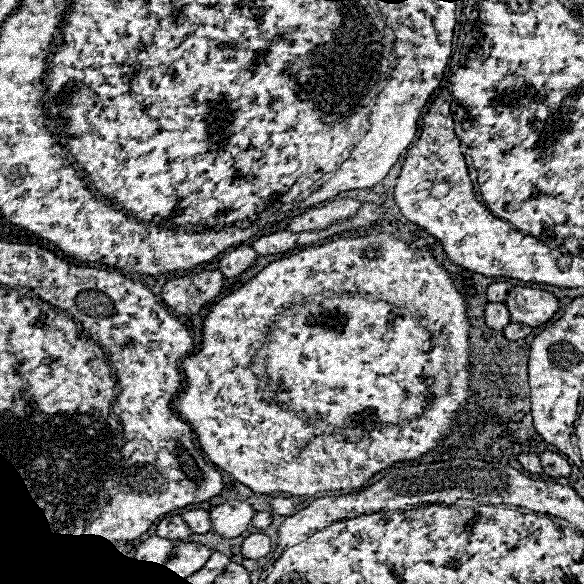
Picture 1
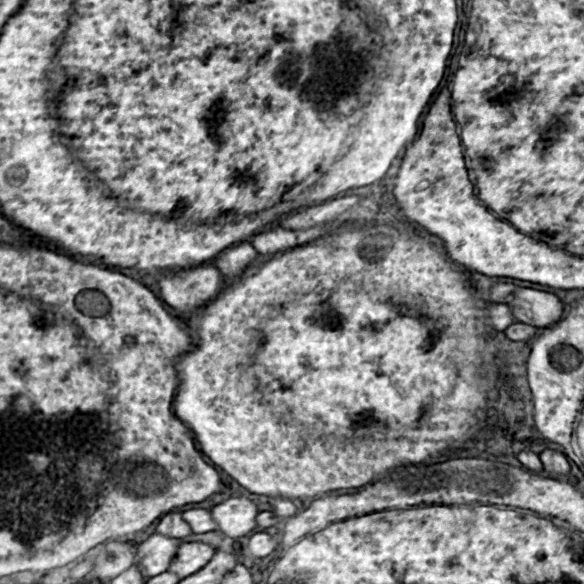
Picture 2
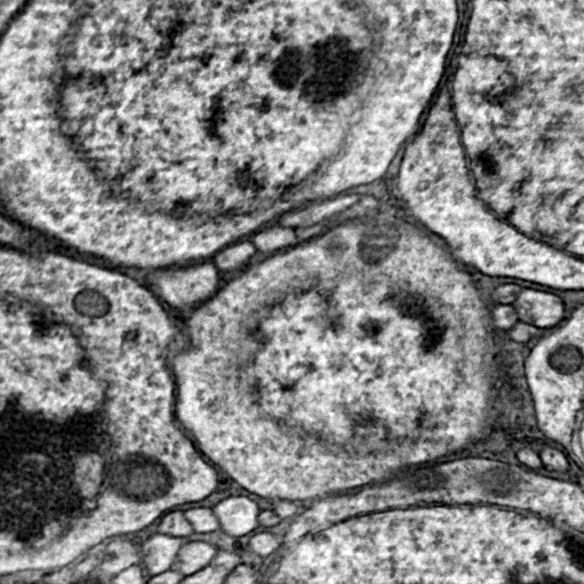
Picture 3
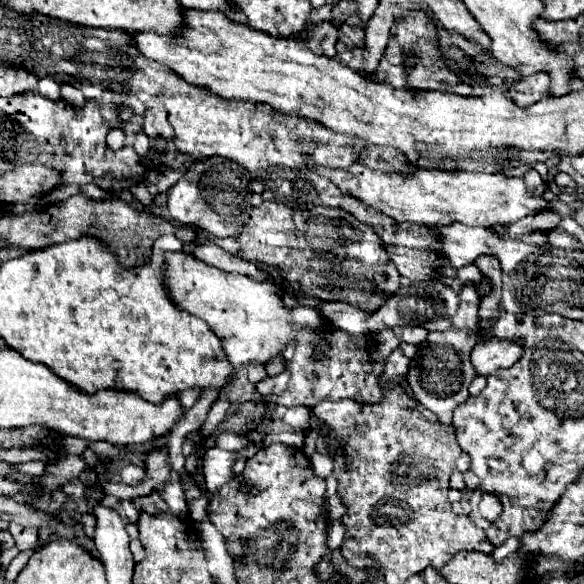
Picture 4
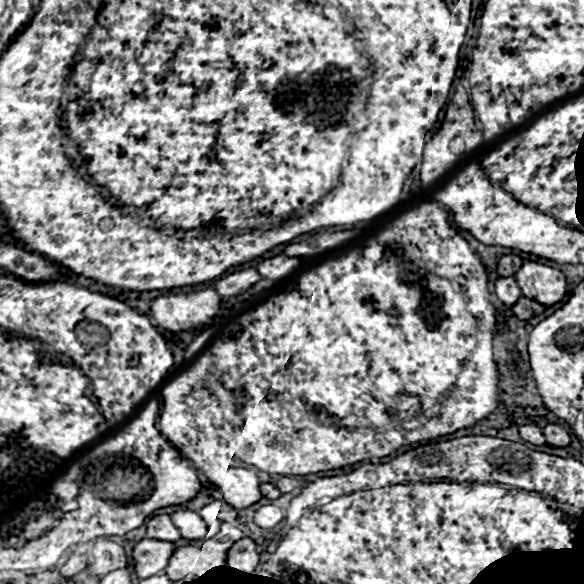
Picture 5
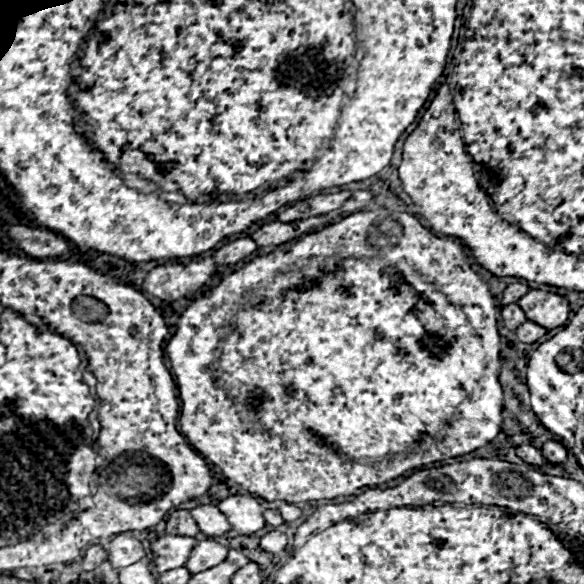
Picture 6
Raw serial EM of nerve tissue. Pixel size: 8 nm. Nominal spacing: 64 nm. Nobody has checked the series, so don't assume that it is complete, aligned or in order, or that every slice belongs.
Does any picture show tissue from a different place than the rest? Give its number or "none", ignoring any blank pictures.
4

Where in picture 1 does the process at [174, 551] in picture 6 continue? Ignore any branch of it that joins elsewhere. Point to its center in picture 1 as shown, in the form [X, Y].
[151, 555]

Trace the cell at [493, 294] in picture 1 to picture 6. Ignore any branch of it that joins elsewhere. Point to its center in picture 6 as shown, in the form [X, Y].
[515, 292]

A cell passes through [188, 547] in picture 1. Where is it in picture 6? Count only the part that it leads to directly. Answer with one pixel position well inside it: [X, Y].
[208, 554]

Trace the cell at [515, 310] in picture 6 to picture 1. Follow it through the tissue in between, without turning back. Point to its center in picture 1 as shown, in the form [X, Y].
[498, 317]

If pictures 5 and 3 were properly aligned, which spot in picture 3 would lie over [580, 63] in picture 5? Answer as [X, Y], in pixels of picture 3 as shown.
[564, 67]

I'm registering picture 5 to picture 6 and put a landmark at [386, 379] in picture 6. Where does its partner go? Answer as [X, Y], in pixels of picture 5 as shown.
[384, 351]

